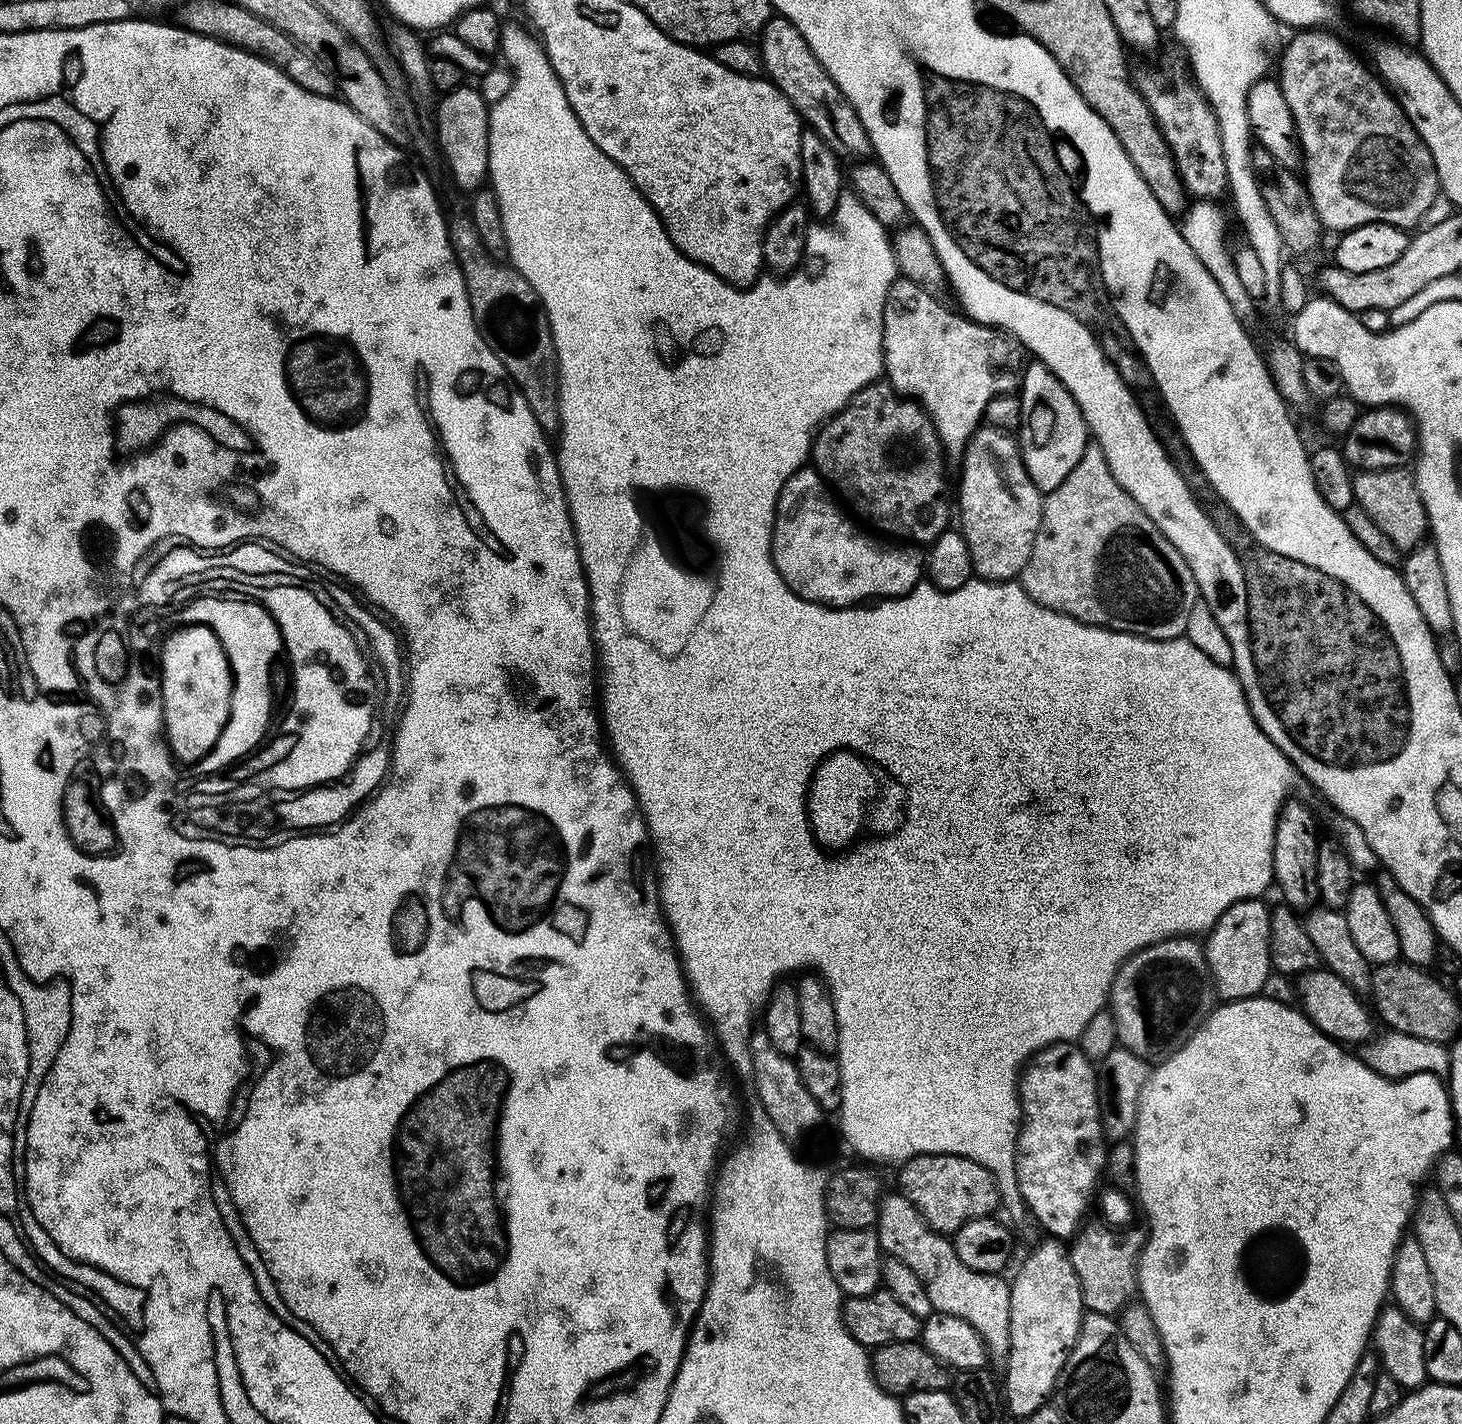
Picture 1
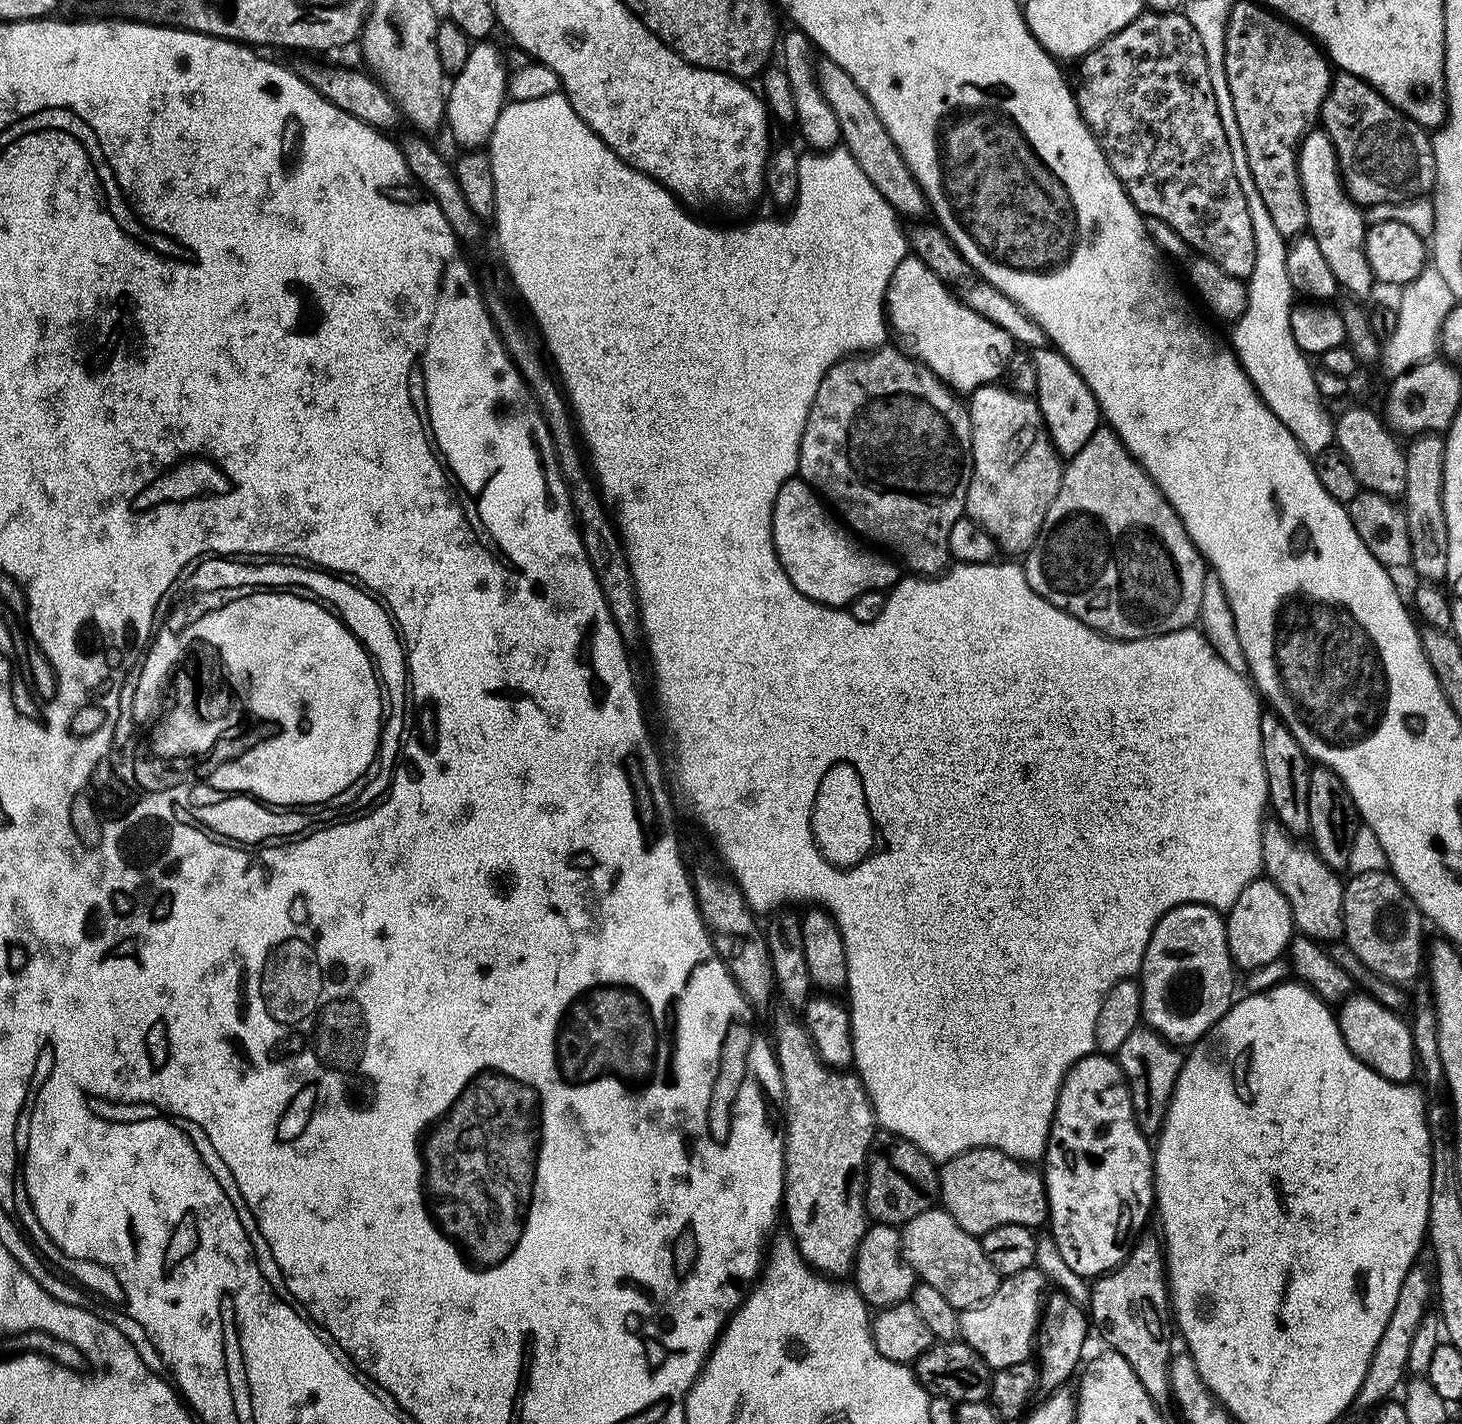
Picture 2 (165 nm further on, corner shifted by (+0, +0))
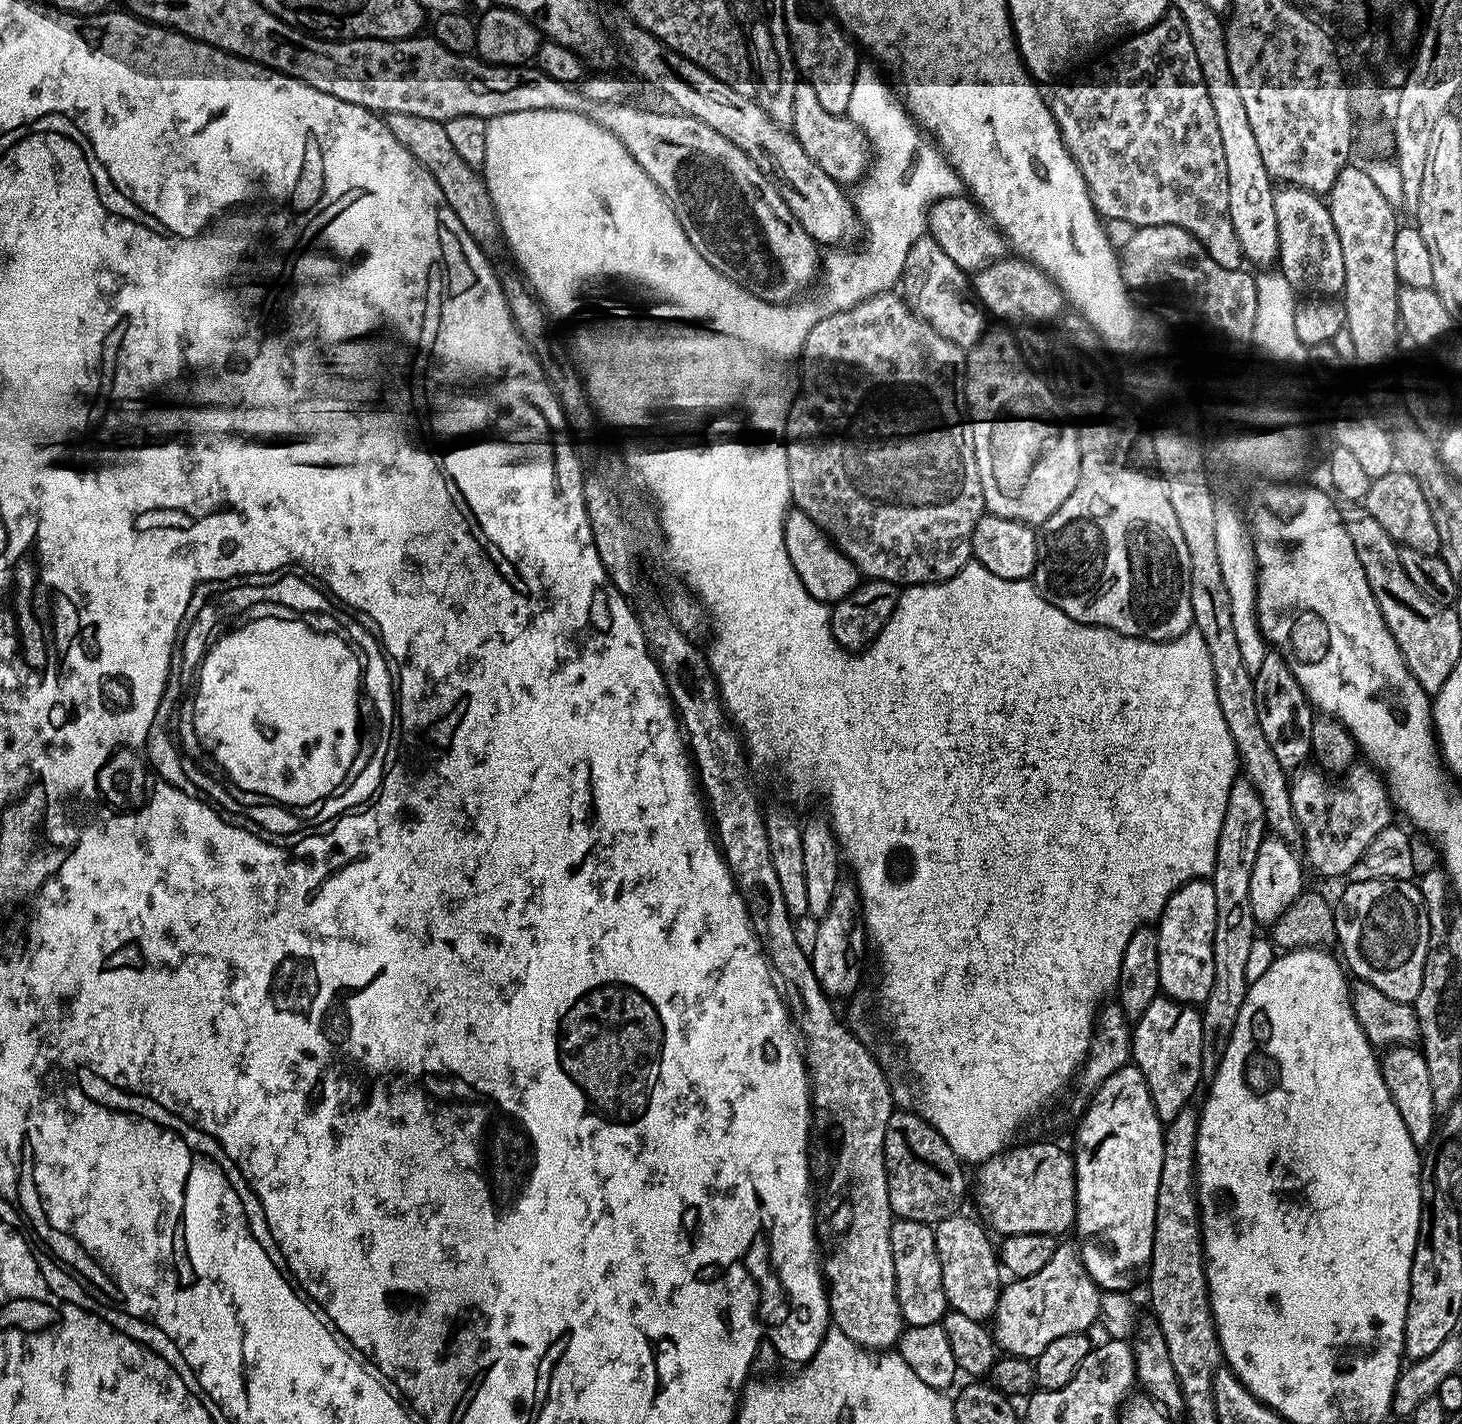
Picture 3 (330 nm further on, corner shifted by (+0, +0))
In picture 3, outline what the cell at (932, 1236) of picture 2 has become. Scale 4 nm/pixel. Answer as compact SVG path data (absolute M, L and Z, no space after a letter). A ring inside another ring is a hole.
M964 1215L946 1218L934 1228L938 1258L942 1262L942 1286L951 1311L984 1322L996 1311L996 1300L1002 1287L1002 1265L997 1249L988 1241L989 1233L985 1225L975 1224L970 1217Z

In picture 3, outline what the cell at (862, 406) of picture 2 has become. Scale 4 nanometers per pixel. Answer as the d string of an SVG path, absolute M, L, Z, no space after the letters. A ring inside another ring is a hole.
M895 291L879 292L850 306L850 310L828 312L813 326L810 334L806 334L798 361L798 391L788 407L782 443L786 450L786 466L790 470L792 504L802 509L828 535L829 540L852 559L865 577L888 580L897 586L938 584L956 576L972 560L972 531L986 509L968 410L966 352L950 342L950 338L942 338L928 320L913 312L903 295Z

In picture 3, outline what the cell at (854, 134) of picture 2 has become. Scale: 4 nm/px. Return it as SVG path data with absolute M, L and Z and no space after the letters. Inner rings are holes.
M967 195L943 196L928 209L927 235L933 236L942 246L943 252L965 274L977 272L979 268L990 266L996 260L1005 259L1006 241L996 229L987 214L977 207L976 201Z

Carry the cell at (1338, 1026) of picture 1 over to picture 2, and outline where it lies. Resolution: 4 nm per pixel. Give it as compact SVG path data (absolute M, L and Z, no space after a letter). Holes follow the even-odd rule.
M1349 995L1338 1008L1340 1033L1346 1046L1382 1078L1392 1080L1395 1084L1411 1081L1411 1076L1417 1075L1418 1061L1409 1021L1405 1017L1403 1020L1399 1011L1382 1006L1370 995L1356 995Z

